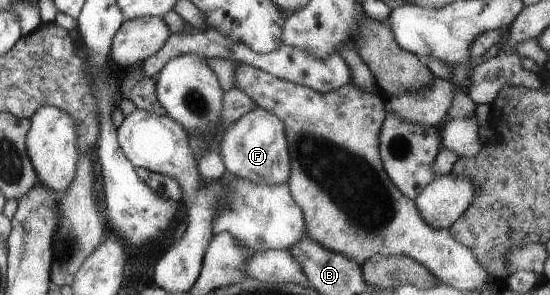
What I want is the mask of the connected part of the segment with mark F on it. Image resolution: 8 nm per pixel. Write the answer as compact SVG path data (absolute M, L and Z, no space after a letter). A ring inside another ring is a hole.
M257 105L225 129L221 134L217 152L225 171L230 175L265 185L287 183L289 144L284 124L280 118Z

